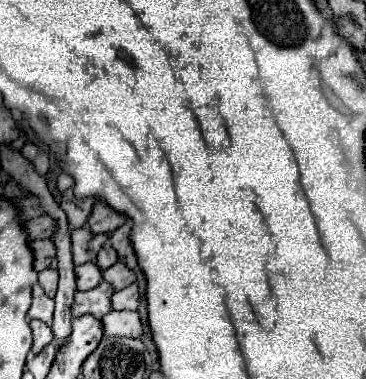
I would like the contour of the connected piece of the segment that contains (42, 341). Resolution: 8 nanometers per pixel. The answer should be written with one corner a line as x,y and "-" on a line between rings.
31,320
31,330
33,330
33,352
41,352
49,342
53,342
53,332
47,324
39,322
39,320

